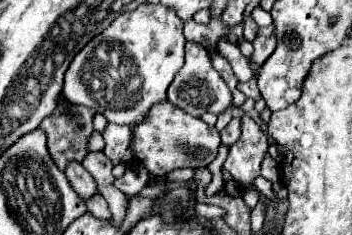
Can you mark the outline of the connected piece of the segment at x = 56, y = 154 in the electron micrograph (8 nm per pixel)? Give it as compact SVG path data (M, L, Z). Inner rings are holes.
M59 106L51 116L41 122L41 128L47 132L47 148L59 170L65 170L67 162L81 162L87 156L87 142L93 134L93 116L95 110L87 110L87 106L73 106L75 116L67 116L67 106Z

